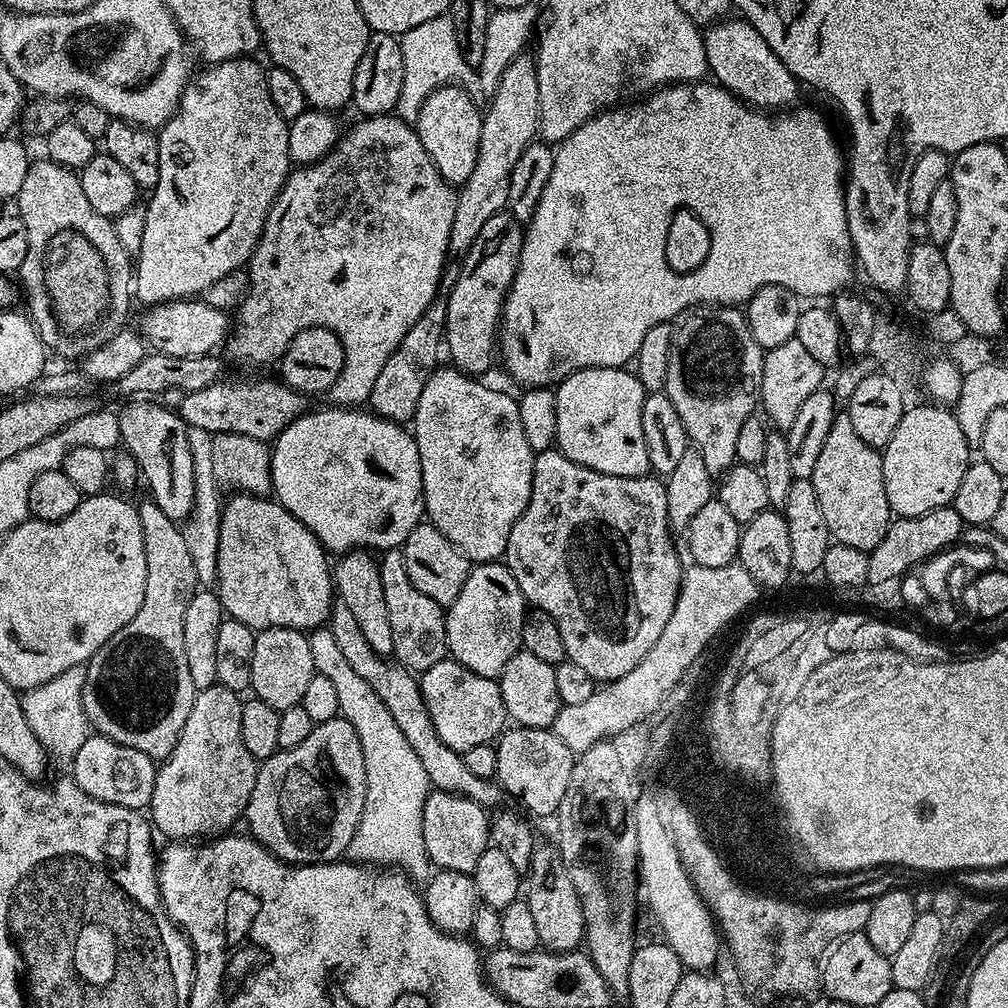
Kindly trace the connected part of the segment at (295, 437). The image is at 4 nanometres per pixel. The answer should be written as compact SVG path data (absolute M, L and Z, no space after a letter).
M327 406L320 408L317 412L305 411L303 416L290 422L276 437L271 445L272 453L272 492L275 499L298 522L302 522L320 539L320 544L325 550L332 554L343 554L356 550L387 550L389 548L400 548L405 538L425 519L424 510L424 487L422 486L422 462L418 454L416 438L403 423L395 420L384 420L371 410L357 410L352 406Z

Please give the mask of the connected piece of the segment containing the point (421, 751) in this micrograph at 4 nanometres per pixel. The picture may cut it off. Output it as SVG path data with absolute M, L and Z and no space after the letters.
M337 599L333 603L326 626L334 634L334 642L338 642L338 650L342 650L342 655L354 669L354 674L358 674L358 678L362 678L372 687L386 710L390 710L390 718L398 722L398 730L402 730L406 742L410 742L410 750L418 754L418 762L422 762L422 767L426 769L429 785L442 792L453 792L470 798L486 810L495 809L495 804L499 802L500 796L502 797L499 783L470 774L463 755L450 750L450 746L446 746L446 742L438 738L438 730L434 730L434 722L430 722L430 710L426 710L426 702L422 698L419 679L395 659L380 656L378 650L374 650L374 646L370 646L370 642L362 638L362 629L358 627L353 612L346 607L346 602Z

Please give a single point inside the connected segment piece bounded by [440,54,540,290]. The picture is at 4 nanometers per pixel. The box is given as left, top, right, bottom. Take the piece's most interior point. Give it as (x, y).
(511, 122)

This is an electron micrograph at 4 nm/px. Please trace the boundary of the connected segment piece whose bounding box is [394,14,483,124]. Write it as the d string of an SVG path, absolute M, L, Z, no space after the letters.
M445 14L414 26L413 30L404 32L399 41L402 46L403 66L406 68L402 94L399 95L394 109L400 119L415 123L423 102L442 85L457 83L474 98L483 95L479 71L470 67L462 58L458 47L457 28L449 15Z

